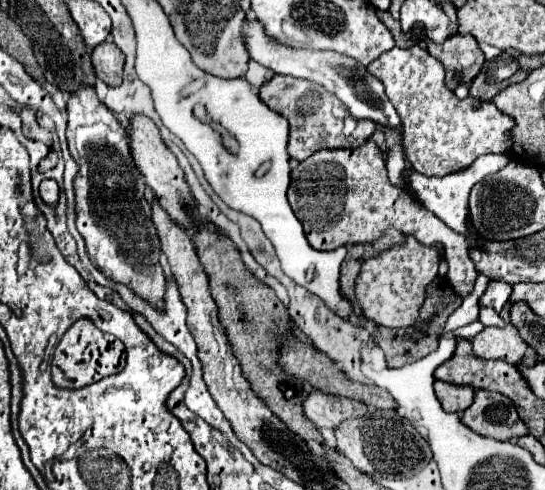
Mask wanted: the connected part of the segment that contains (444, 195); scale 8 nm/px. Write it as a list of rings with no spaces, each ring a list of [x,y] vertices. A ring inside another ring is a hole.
[[[481,155],[479,161],[475,161],[473,165],[469,165],[465,171],[455,171],[451,175],[445,175],[445,177],[425,177],[425,175],[419,175],[415,171],[411,171],[407,175],[409,183],[413,183],[413,191],[417,191],[417,197],[421,197],[423,205],[435,213],[447,227],[453,227],[455,231],[463,233],[463,235],[469,235],[467,231],[467,197],[469,197],[469,191],[475,183],[479,183],[485,175],[491,175],[499,169],[503,169],[505,165],[509,163],[509,159],[505,155]]]

